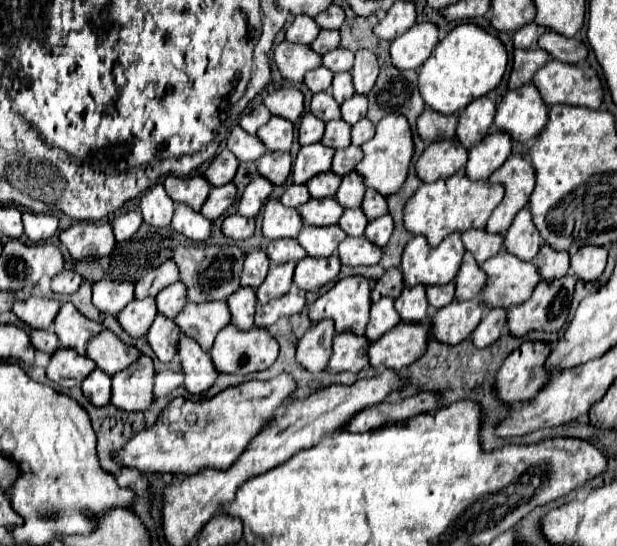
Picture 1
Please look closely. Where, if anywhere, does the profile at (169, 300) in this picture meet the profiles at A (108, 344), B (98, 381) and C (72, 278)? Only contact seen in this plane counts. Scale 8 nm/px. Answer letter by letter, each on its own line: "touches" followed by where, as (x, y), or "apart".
A: apart
B: apart
C: apart

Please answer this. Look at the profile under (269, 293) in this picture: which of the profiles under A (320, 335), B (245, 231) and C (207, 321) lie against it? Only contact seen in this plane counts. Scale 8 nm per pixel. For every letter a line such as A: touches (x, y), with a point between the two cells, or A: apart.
A: apart
B: apart
C: apart

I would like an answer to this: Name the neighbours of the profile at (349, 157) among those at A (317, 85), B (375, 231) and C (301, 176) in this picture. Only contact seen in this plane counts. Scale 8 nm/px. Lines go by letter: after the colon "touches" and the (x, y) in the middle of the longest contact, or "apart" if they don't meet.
A: apart
B: apart
C: touches (331, 160)

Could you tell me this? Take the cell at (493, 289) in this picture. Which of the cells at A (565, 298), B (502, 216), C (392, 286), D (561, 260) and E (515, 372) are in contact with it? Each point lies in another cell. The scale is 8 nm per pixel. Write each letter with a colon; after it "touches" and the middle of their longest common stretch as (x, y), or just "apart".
A: touches (527, 298)
B: apart
C: apart
D: touches (537, 269)
E: apart

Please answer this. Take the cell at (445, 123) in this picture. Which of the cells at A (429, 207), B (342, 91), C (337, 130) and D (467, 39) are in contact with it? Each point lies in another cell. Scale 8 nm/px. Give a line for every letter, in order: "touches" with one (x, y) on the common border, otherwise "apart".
A: apart
B: apart
C: apart
D: touches (441, 112)

